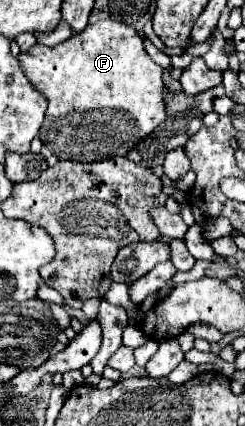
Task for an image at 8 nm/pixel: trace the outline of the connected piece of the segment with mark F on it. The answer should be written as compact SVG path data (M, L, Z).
M103 19L95 25L87 25L85 31L55 47L35 45L27 53L19 55L19 63L31 83L49 99L39 139L49 143L51 153L59 159L93 163L115 155L127 155L139 141L143 141L167 119L163 67L147 55L141 35L133 27L127 27L119 21Z

